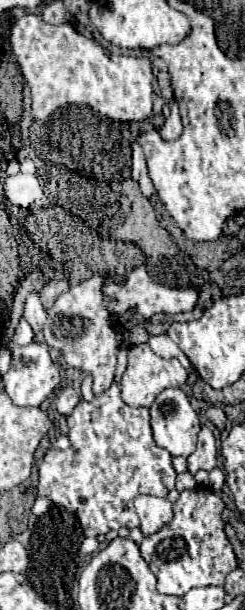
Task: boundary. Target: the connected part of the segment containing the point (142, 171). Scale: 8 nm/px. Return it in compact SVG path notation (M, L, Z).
M138 141L132 143L132 179L136 179L140 183L140 189L146 197L152 197L156 193L154 183L150 183L150 177L148 177L148 171L146 171L144 151L142 151Z

